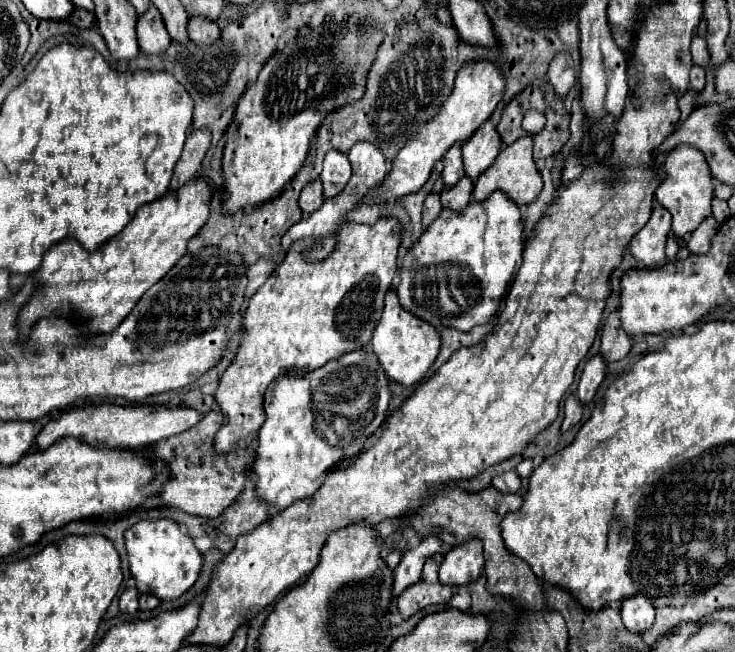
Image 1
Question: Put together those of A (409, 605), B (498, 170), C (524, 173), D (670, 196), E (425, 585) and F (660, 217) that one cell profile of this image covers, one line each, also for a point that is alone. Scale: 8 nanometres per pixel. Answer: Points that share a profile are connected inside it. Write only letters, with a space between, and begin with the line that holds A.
A E
B C
D
F

